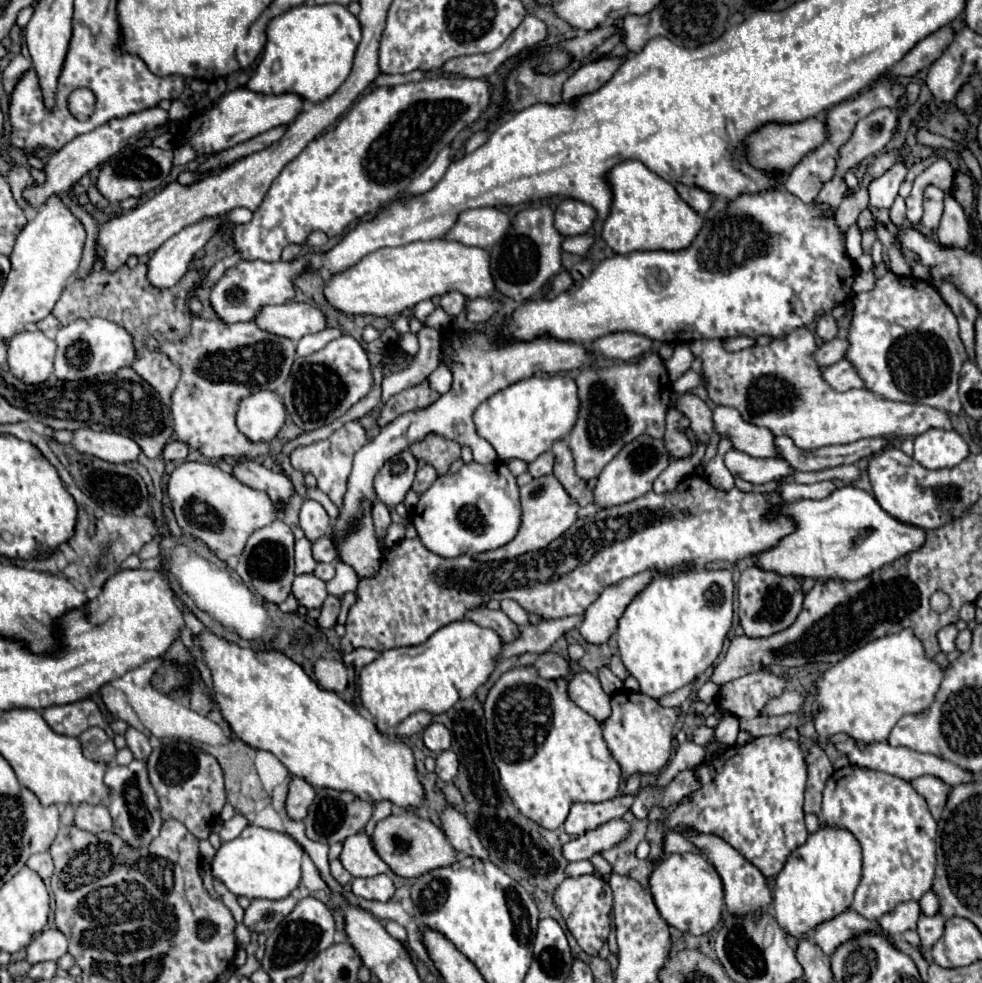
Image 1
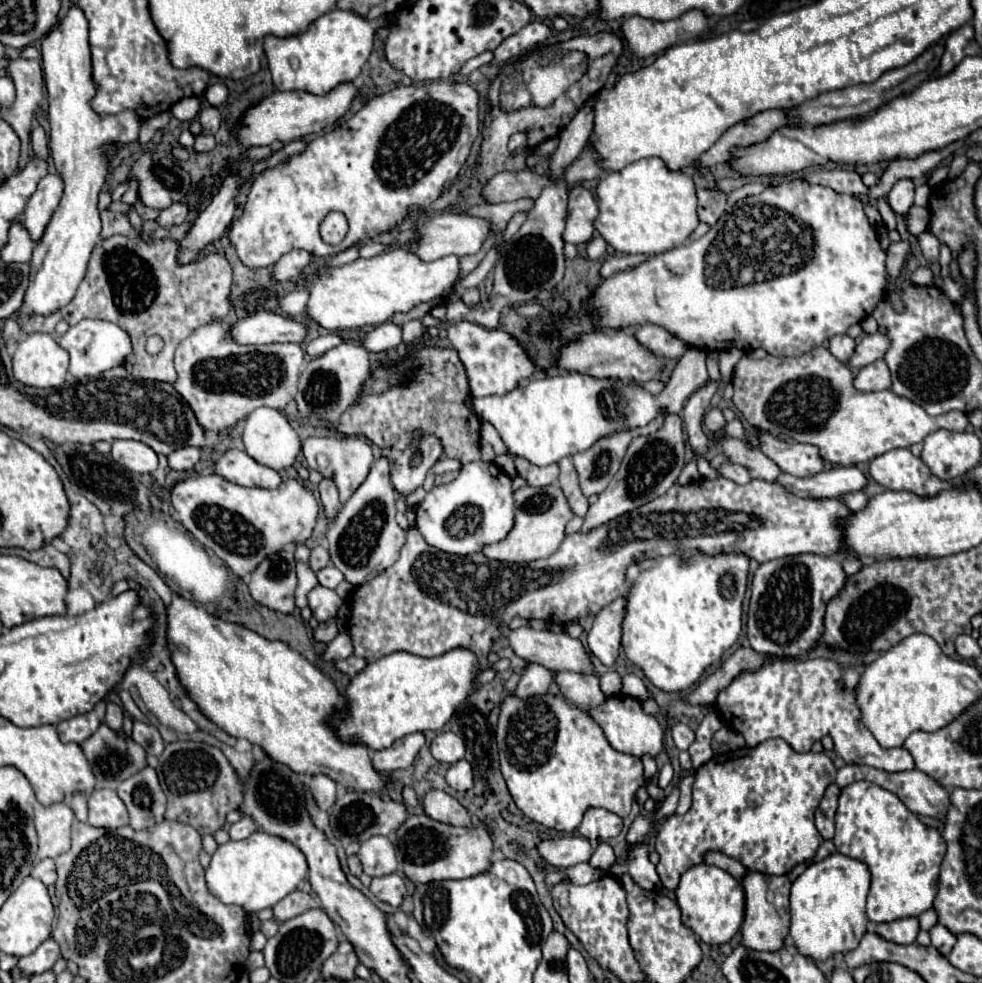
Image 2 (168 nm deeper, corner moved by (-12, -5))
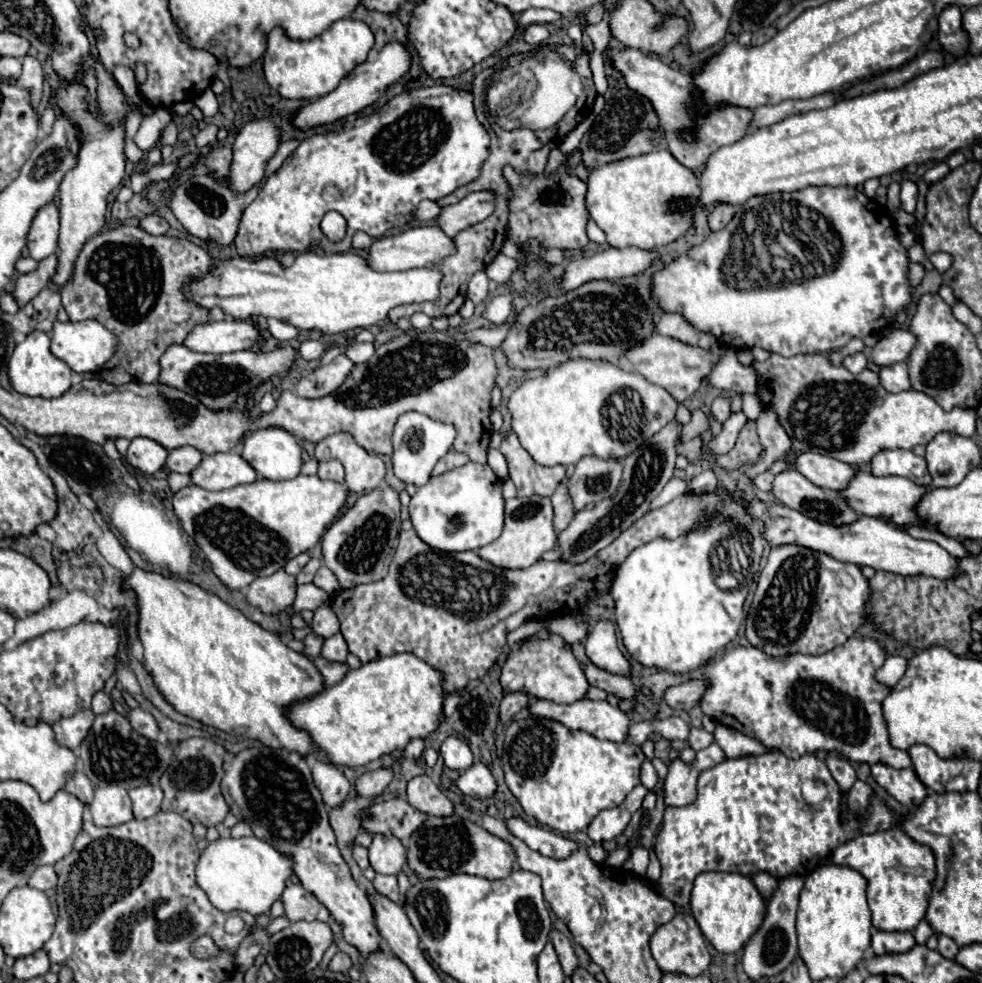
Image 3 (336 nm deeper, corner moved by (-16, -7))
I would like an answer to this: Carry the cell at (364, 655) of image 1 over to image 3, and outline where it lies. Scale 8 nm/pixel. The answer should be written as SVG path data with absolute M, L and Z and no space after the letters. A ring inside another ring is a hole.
M316 657L316 659L312 659L312 661L314 661L314 665L318 667L318 671L322 673L326 687L332 687L332 685L340 683L340 679L344 679L344 675L346 675L348 669L350 669L346 663L326 661L324 657Z

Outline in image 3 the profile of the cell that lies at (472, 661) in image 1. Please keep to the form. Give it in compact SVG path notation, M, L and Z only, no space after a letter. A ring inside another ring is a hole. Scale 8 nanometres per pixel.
M398 653L366 663L360 669L350 669L346 677L334 687L324 689L312 699L294 703L288 709L288 717L296 727L310 733L320 755L326 761L358 767L380 759L382 755L390 755L392 751L402 751L416 737L426 739L430 733L434 733L444 719L444 699L444 675L440 675L440 671L436 671L412 653Z

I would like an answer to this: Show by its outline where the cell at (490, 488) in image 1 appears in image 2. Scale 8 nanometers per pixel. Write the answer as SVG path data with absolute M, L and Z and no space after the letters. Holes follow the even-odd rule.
M486 461L462 465L454 481L436 485L416 505L416 527L424 541L444 553L468 555L478 547L502 541L512 529L512 521L512 481L496 463Z

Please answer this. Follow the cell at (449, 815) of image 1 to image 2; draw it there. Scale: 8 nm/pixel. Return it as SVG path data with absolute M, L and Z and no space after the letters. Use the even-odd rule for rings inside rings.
M432 789L432 791L424 793L422 807L424 807L424 813L428 817L432 817L434 821L460 825L460 827L472 825L468 811L454 797L450 797L448 793L444 793L440 789Z

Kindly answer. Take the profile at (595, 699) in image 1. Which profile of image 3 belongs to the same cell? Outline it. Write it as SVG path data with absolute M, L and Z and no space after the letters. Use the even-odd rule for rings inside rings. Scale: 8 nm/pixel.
M552 635L548 641L528 641L518 651L512 651L502 667L500 683L504 693L526 691L538 699L550 699L554 703L574 703L584 699L590 689L580 663L572 651L564 649L564 639L560 635Z

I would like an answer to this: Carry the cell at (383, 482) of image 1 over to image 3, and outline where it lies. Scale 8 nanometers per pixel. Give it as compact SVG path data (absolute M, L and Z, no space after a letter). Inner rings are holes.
M416 411L400 415L396 421L396 427L394 427L394 437L392 437L392 441L394 441L394 455L392 455L394 475L404 483L422 487L424 483L428 483L430 471L434 469L438 459L450 451L454 437L456 437L456 431L452 425L432 421L430 417L416 413Z

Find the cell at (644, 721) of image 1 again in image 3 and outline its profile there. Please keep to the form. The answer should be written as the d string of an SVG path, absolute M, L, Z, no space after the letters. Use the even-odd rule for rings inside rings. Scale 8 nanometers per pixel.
M536 699L534 703L528 705L530 711L538 717L546 717L546 719L556 719L560 723L564 723L570 729L582 729L588 731L590 735L598 737L598 739L608 739L614 743L624 743L628 741L628 729L630 729L630 717L628 713L624 713L620 707L610 705L608 701L590 701L590 699L580 699L574 701L570 705L560 705L560 703L552 703L548 699Z

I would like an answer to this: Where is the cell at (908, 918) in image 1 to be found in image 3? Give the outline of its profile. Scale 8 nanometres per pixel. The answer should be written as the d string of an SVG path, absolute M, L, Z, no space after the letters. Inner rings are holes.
M872 929L872 949L874 949L876 955L908 951L914 945L916 945L916 941L914 941L914 935L910 931L880 931L880 929Z

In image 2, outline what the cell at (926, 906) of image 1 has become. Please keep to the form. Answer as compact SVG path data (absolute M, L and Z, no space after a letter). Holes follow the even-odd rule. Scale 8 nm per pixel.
M928 909L928 911L924 911L920 917L918 917L918 921L920 921L920 929L924 929L924 931L930 931L936 923L938 923L938 917L936 917L936 911L934 909Z

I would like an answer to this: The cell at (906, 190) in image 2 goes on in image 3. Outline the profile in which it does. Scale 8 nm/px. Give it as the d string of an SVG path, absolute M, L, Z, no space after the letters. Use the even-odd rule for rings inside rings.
M902 181L902 193L900 193L900 199L902 199L902 209L906 213L914 213L916 209L916 197L918 197L918 187L914 181Z

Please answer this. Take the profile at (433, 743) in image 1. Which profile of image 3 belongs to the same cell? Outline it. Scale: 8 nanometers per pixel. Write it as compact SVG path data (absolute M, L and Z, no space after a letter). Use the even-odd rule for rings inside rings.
M446 737L440 747L440 755L444 757L446 767L454 771L466 771L472 765L472 751L460 737Z

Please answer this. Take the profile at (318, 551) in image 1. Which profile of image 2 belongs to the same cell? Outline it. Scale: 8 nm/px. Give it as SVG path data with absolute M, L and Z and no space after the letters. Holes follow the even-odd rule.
M314 547L312 553L310 553L310 567L312 567L312 571L320 571L328 563L330 563L328 549L326 547Z

